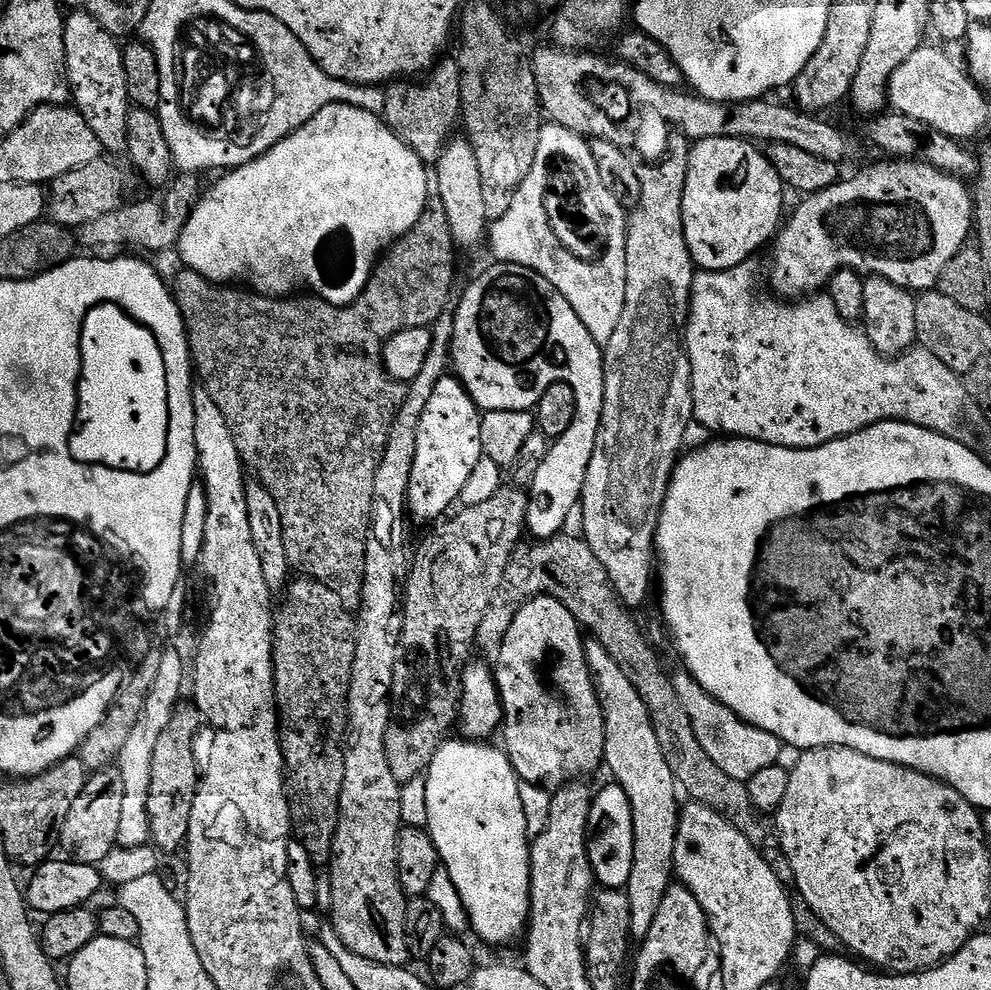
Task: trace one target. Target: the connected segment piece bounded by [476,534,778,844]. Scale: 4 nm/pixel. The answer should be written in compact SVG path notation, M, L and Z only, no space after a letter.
M561 534L552 536L548 540L536 540L531 542L532 544L521 542L516 545L514 554L504 571L504 586L496 593L490 610L486 610L486 618L482 618L482 622L478 626L476 644L479 651L481 648L484 652L492 652L491 654L499 653L502 642L506 638L506 630L510 630L510 622L514 622L516 617L516 609L528 600L533 600L535 596L549 596L562 602L562 606L566 606L566 610L570 610L570 614L574 614L581 629L591 639L602 642L602 646L606 646L606 654L610 654L610 658L614 658L614 662L618 662L622 674L626 674L626 678L630 678L630 682L634 682L634 690L638 690L638 694L642 694L642 702L646 702L646 710L650 710L654 734L658 734L658 746L662 746L662 754L666 757L667 764L670 765L677 785L683 791L685 788L692 795L689 797L695 803L714 810L714 814L726 818L726 822L730 822L730 826L734 826L734 830L746 834L746 842L756 844L761 842L760 840L775 841L778 833L773 817L769 813L758 810L758 806L754 806L754 802L750 802L747 783L730 778L730 774L725 774L711 760L710 754L706 754L706 750L702 750L702 742L698 742L698 738L694 734L694 726L690 726L690 714L686 714L686 706L682 706L682 702L678 702L678 694L672 684L670 672L664 669L664 664L660 661L659 654L652 649L651 642L640 633L640 628L636 625L635 618L632 617L635 615L620 601L620 595L614 590L602 562L598 562L598 558L594 558L594 550L590 550L588 543L579 535L568 535Z

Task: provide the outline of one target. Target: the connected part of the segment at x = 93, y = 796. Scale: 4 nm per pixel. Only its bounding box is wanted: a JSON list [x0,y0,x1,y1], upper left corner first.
[59,767,126,866]

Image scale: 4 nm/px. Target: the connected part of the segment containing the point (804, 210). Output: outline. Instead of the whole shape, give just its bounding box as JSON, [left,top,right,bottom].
[768,158,973,302]

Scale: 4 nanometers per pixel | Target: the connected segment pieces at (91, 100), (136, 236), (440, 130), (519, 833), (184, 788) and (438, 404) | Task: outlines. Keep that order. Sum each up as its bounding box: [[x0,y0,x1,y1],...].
[[64,10,130,153],[78,174,202,252],[382,58,462,162],[423,738,532,944],[148,702,202,853],[408,375,484,521]]

